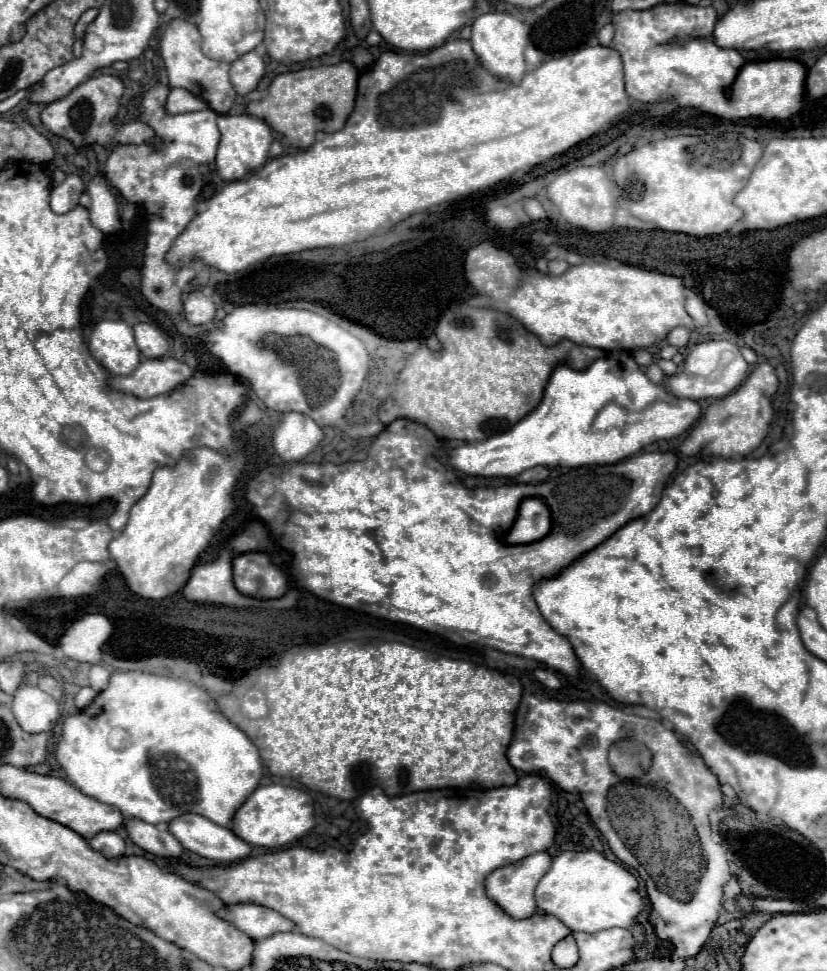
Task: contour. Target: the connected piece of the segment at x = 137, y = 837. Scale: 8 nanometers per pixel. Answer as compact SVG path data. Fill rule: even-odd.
M127 820L125 830L137 846L141 846L145 852L153 856L159 856L159 858L165 856L165 860L169 860L169 858L179 858L185 852L183 846L177 842L177 838L171 836L171 832L159 830L153 824L147 824L141 820Z

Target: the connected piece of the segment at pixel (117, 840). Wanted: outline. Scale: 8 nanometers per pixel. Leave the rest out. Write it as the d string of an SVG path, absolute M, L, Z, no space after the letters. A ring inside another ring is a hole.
M99 832L89 840L89 846L109 860L119 860L125 854L125 840L117 832Z

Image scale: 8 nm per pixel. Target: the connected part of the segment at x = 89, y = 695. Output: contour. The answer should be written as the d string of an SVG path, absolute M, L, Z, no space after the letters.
M85 686L85 688L81 688L81 690L77 692L77 696L75 696L75 706L83 710L85 706L89 706L89 702L93 702L95 696L97 696L97 692L95 692L93 688Z

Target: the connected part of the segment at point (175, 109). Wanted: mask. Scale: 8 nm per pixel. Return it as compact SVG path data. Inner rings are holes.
M171 88L165 110L169 114L185 114L185 112L195 112L195 110L205 110L209 108L201 98L189 94L187 90L181 88Z

